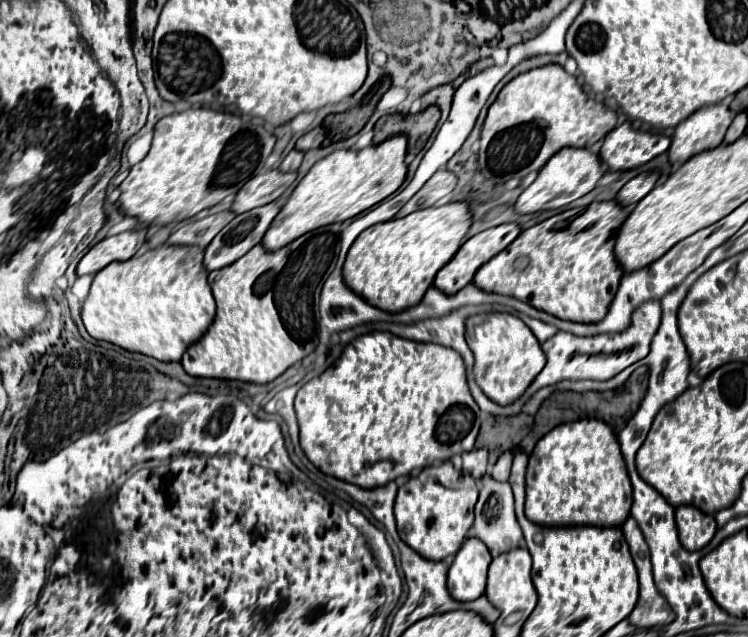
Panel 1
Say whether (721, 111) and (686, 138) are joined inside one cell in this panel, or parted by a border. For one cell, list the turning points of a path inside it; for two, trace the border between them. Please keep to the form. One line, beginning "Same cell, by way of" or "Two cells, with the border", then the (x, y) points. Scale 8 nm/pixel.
Same cell, by way of (719, 120), (685, 133)

